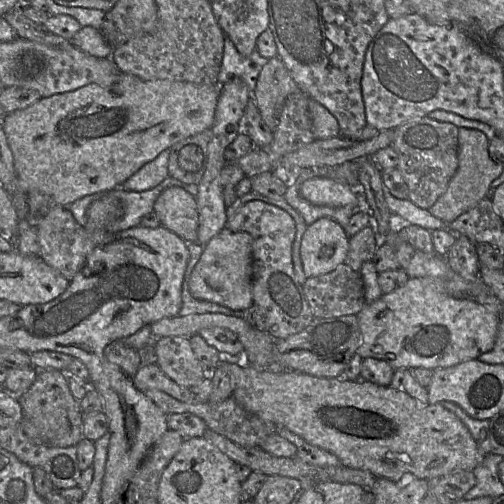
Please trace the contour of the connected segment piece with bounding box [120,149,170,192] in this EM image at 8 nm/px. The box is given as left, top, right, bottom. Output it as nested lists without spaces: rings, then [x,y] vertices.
[[[169,149],[162,151],[155,159],[143,165],[129,177],[120,188],[128,191],[142,192],[153,189],[169,177]]]

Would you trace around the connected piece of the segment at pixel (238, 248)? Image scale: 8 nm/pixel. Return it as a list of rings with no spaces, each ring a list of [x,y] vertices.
[[[227,227],[210,239],[192,271],[188,284],[191,295],[235,311],[252,306],[252,242],[249,233],[233,232]]]

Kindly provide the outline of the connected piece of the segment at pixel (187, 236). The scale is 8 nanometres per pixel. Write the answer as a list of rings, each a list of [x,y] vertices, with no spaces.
[[[180,186],[165,189],[154,203],[160,224],[188,244],[197,243],[199,213],[195,197]]]

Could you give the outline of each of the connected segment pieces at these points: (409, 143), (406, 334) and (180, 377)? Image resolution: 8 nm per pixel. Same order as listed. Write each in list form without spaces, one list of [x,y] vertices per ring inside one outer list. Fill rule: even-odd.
[[[429,117],[415,118],[394,129],[391,147],[398,155],[397,169],[407,187],[408,199],[416,206],[429,210],[446,191],[458,168],[459,128],[448,122]]]
[[[429,277],[409,278],[403,286],[395,289],[389,294],[383,294],[380,298],[371,303],[365,304],[356,316],[361,332],[361,345],[357,349],[356,353],[358,353],[363,359],[370,357],[379,360],[386,360],[394,370],[400,368],[426,368],[434,371],[439,368],[453,367],[471,360],[477,360],[480,355],[490,352],[493,349],[500,323],[500,317],[498,315],[488,311],[482,305],[472,300],[457,299],[450,296],[445,291],[443,284],[440,281]]]
[[[165,336],[154,339],[156,364],[178,385],[191,389],[208,377],[192,351],[189,337]]]

